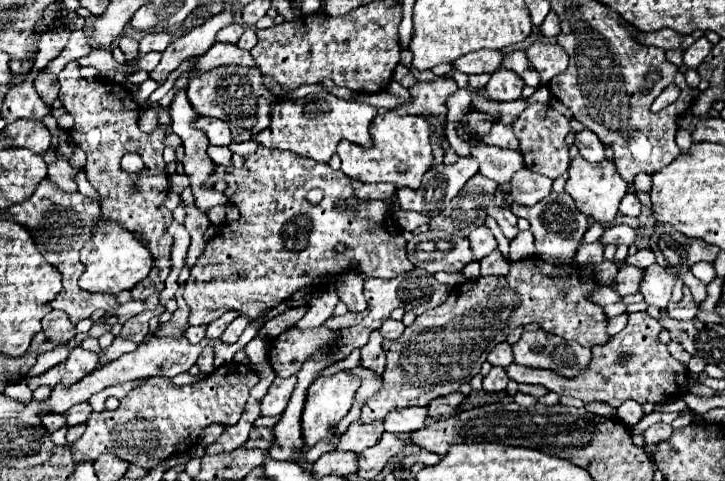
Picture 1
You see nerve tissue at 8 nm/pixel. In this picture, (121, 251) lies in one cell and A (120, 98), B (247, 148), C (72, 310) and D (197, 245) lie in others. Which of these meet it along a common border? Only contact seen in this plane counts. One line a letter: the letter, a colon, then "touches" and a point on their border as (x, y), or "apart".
A: touches (153, 265)
B: apart
C: touches (93, 292)
D: apart

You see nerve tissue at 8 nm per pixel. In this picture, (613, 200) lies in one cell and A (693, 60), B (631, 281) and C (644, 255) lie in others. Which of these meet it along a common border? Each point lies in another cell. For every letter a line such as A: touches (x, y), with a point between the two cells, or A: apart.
A: apart
B: apart
C: apart

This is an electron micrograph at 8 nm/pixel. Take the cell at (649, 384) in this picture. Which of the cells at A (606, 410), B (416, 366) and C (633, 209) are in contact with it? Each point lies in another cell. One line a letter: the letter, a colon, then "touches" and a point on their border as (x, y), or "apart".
A: touches (603, 403)
B: touches (602, 343)
C: apart

